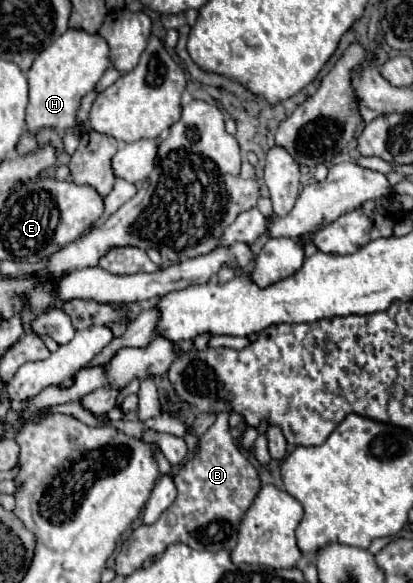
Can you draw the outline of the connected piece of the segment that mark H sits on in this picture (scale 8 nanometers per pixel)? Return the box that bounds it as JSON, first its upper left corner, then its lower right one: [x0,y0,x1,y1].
[27,28,109,134]

